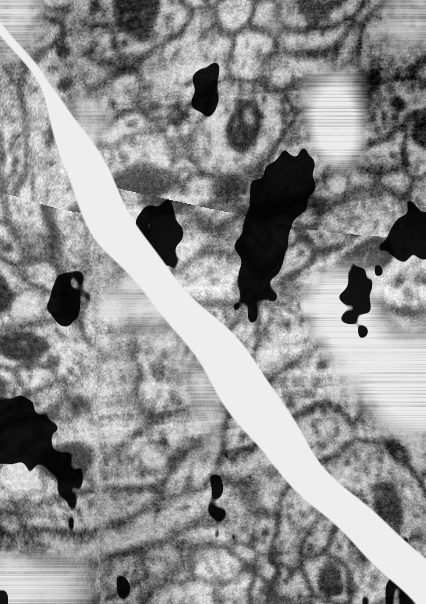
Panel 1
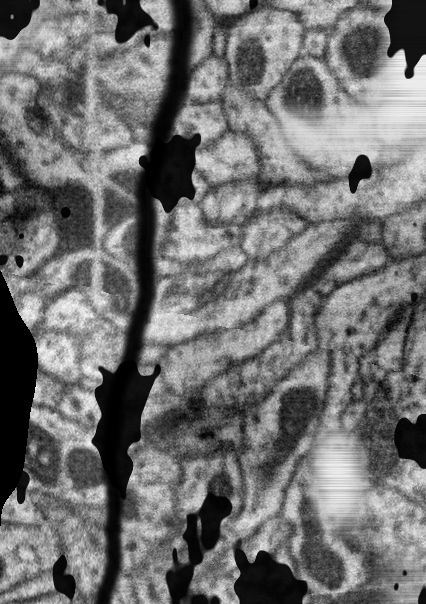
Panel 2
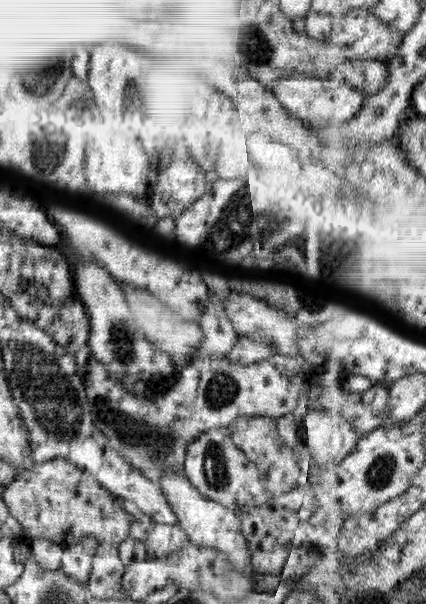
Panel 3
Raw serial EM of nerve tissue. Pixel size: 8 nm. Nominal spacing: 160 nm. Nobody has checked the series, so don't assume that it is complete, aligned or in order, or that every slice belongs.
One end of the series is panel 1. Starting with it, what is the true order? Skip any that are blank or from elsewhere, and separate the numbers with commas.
1, 2, 3

